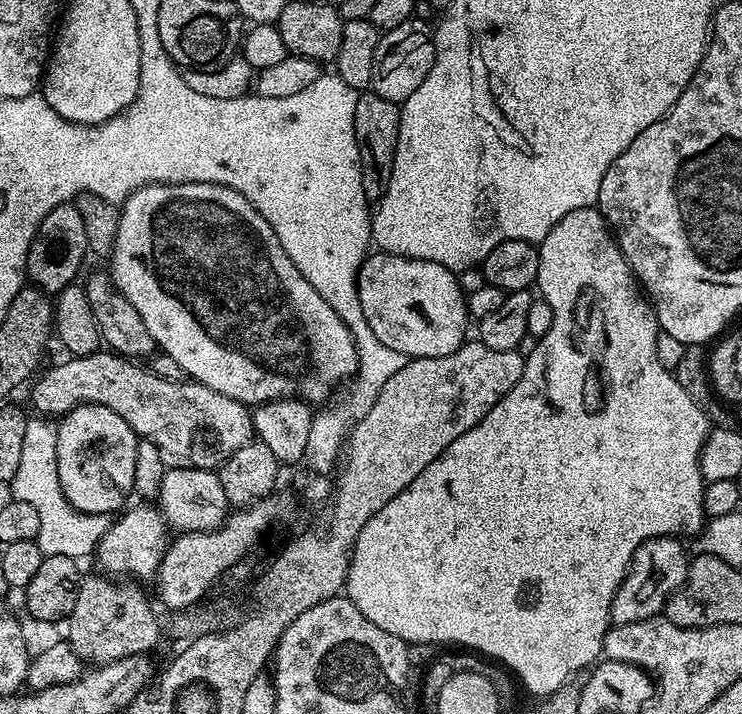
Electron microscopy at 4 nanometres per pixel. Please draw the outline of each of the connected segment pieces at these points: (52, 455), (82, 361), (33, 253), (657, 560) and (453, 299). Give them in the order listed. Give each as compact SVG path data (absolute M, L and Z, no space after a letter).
M57 425L48 427L48 444L44 444L44 452L36 452L36 456L24 456L24 464L18 462L18 474L10 481L11 499L18 502L30 502L38 514L38 538L35 540L44 556L65 556L79 561L83 556L91 557L95 553L98 542L106 530L110 530L112 516L95 516L79 512L64 496L62 482L58 482L58 454L56 443Z
M99 350L88 356L65 359L53 368L45 367L31 385L32 404L40 411L37 413L41 417L62 418L80 404L101 404L106 406L106 410L114 410L118 418L122 418L136 431L139 439L154 442L154 446L158 446L162 455L177 468L219 469L243 444L253 439L249 405L234 398L226 398L226 394L218 394L218 390L210 390L210 386L184 380L168 381L156 376L151 367L139 368L136 365L139 363L133 362L129 357L118 356L111 350Z
M75 203L59 204L54 206L54 210L50 210L50 214L46 214L46 218L42 218L42 226L38 226L34 242L30 242L25 262L27 279L43 292L57 294L74 284L84 259L89 259L89 256L86 225L82 223L82 214L78 214Z
M659 536L638 546L628 572L624 575L622 586L618 586L614 594L614 602L610 606L612 624L642 622L663 613L664 603L684 585L684 579L688 577L690 556L689 553L684 553L680 542L675 536Z
M377 251L369 255L356 276L358 302L362 302L362 314L366 314L366 322L382 346L390 346L390 350L398 350L409 358L438 358L442 354L454 354L454 350L465 343L467 336L464 335L470 325L466 292L460 289L456 280L459 280L457 273L446 266L438 266L438 262L411 260L405 256L390 256Z

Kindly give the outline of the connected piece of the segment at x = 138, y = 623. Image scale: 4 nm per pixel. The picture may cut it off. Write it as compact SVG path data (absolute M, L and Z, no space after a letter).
M104 574L95 575L85 575L81 579L78 602L74 602L74 610L68 615L66 621L66 627L68 627L66 643L74 650L74 654L78 654L81 662L88 666L112 664L115 660L121 660L127 656L151 653L151 648L160 640L160 620L156 617L151 602L144 597L144 592L140 589L143 587L136 582L117 582Z

